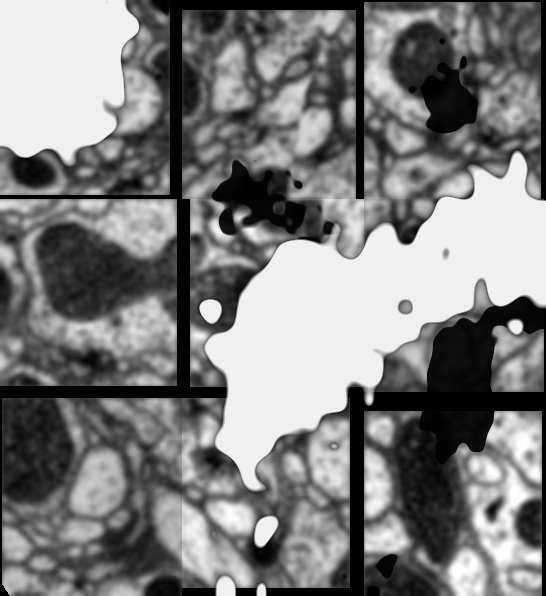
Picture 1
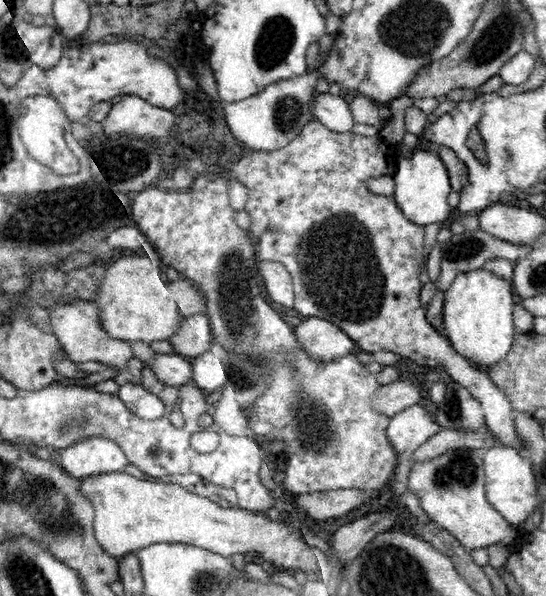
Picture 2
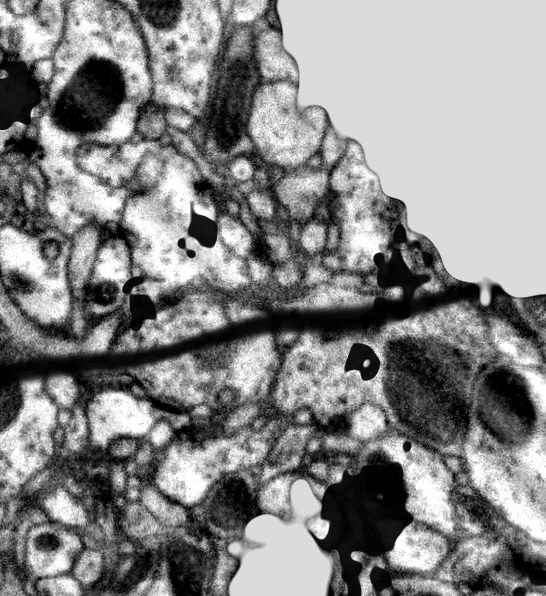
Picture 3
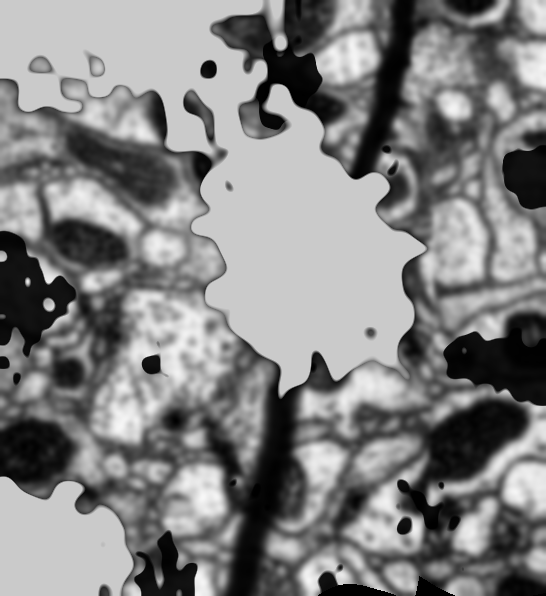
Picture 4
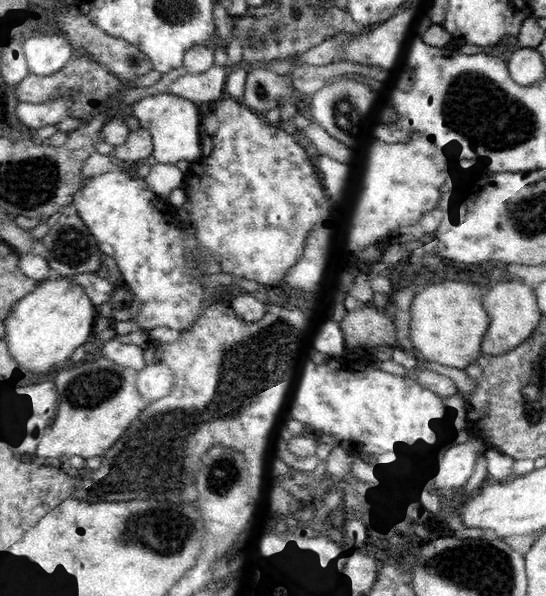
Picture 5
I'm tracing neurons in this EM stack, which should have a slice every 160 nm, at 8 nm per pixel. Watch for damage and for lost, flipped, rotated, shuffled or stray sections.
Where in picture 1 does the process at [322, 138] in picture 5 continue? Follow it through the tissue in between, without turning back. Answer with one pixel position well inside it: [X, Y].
[409, 176]

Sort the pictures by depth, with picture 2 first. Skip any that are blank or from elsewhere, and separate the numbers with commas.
2, 1, 3, 5, 4

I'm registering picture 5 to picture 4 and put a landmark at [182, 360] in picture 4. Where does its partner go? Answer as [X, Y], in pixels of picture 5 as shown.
[175, 265]

